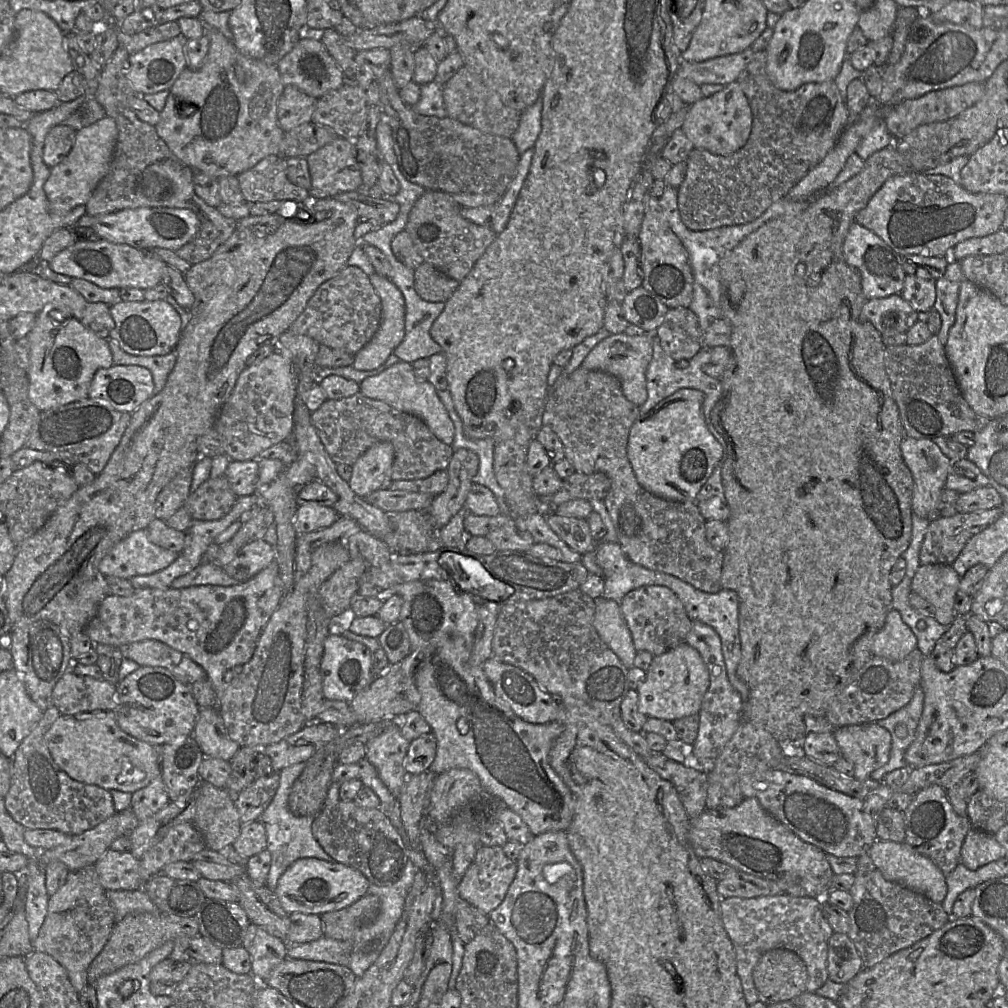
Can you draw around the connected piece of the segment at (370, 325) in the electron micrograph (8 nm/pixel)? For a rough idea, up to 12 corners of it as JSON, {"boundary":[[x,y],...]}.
{"boundary":[[346,266],[289,330],[354,356],[373,338],[381,299]]}

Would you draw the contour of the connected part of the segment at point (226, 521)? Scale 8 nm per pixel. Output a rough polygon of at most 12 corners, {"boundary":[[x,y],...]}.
{"boundary":[[238,496],[219,520],[191,519],[185,547],[159,572],[130,578],[134,589],[168,589],[203,562],[220,533],[260,500]]}

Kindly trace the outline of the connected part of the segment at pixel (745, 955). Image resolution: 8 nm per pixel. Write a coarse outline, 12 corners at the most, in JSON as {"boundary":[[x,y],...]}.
{"boundary":[[787,894],[721,900],[749,1006],[753,969],[772,949],[828,980],[834,931],[821,898]]}

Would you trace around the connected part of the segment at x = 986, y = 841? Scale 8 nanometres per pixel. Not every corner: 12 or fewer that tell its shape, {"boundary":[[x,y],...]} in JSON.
{"boundary":[[971,827],[961,862],[976,870],[1006,856],[991,834]]}

